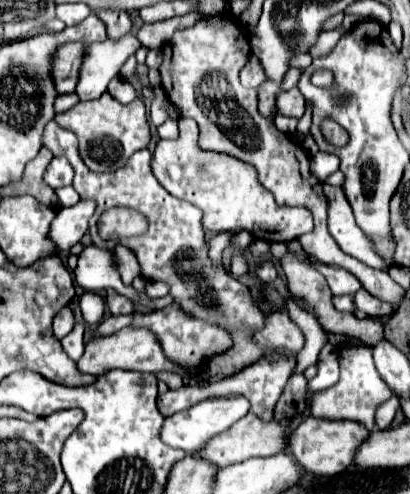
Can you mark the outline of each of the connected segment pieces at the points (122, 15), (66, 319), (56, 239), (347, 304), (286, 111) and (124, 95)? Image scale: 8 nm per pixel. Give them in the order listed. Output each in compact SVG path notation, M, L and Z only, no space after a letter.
M112 8L112 10L104 10L104 12L96 12L106 28L108 28L108 36L110 38L120 38L124 34L130 32L132 28L132 22L130 22L130 14L126 10L120 10L120 8Z
M64 306L54 316L54 336L60 340L68 332L72 332L72 328L74 328L74 312L72 312L70 306Z
M80 200L70 208L62 208L50 224L48 238L60 250L70 250L88 232L88 220L94 212L92 200Z
M332 296L332 304L334 304L336 310L342 310L342 312L354 312L352 296Z
M298 88L288 90L288 92L280 92L280 98L276 98L278 112L284 116L292 116L292 118L302 118L304 104L306 104L304 96L298 92Z
M122 76L112 78L112 82L108 84L108 92L122 104L130 104L136 98L136 90L132 88L132 84L128 80L124 80Z

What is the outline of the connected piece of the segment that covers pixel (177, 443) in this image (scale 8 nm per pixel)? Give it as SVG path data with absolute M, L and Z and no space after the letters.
M238 396L238 398L208 398L188 410L176 412L176 416L172 414L172 416L164 418L164 424L160 430L160 440L172 448L180 448L180 450L186 450L188 454L192 454L192 452L196 452L196 448L202 448L212 436L216 436L216 432L224 432L224 428L230 428L236 420L246 416L248 410L250 410L250 404L242 396Z

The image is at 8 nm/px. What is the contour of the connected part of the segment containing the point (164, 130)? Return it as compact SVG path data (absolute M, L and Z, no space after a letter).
M168 119L158 128L158 135L161 139L176 139L179 134L178 121Z

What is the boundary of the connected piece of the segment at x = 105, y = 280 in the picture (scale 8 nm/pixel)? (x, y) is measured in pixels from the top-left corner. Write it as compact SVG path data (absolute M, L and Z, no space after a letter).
M90 244L78 256L78 266L74 270L76 282L90 292L116 288L118 292L124 292L124 296L134 298L136 294L132 286L124 286L118 272L112 266L114 266L114 254Z

